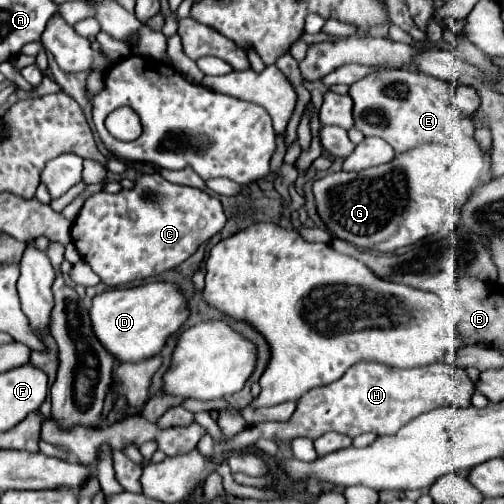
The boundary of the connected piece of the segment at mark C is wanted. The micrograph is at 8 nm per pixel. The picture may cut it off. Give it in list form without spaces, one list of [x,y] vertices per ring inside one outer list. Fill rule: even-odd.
[[[144,174],[132,190],[90,196],[72,222],[70,236],[84,262],[106,286],[122,286],[176,268],[200,244],[218,234],[224,224],[226,216],[216,196],[198,188],[170,184],[160,174]]]

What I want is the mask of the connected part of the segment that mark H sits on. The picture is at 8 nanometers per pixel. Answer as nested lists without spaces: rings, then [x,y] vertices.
[[[360,360],[346,370],[346,374],[326,386],[310,390],[304,398],[298,400],[296,412],[290,422],[262,422],[248,426],[236,438],[226,444],[220,444],[222,452],[244,450],[260,438],[298,438],[306,436],[316,440],[324,432],[340,432],[350,438],[356,438],[364,432],[374,432],[378,436],[396,434],[412,418],[430,412],[442,406],[466,408],[474,392],[474,382],[466,372],[450,362],[436,362],[430,366],[418,368],[392,368],[380,362]]]

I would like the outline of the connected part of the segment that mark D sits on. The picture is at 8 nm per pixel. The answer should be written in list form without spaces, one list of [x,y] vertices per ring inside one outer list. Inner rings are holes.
[[[148,282],[132,288],[106,290],[92,300],[90,318],[96,336],[118,362],[140,362],[156,356],[166,340],[188,320],[190,308],[182,290],[172,282]]]

